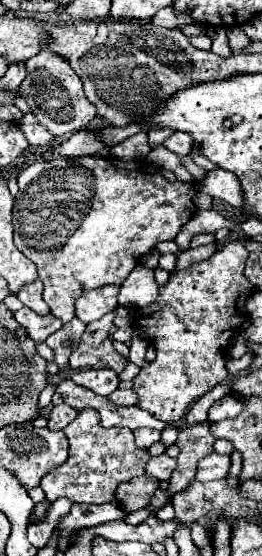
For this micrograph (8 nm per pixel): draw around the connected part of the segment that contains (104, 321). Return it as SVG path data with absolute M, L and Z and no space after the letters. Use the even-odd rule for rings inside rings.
M113 313L87 325L77 349L69 357L69 367L75 371L83 369L113 369L121 373L127 365L127 357L121 357L107 337L107 329L113 327Z

